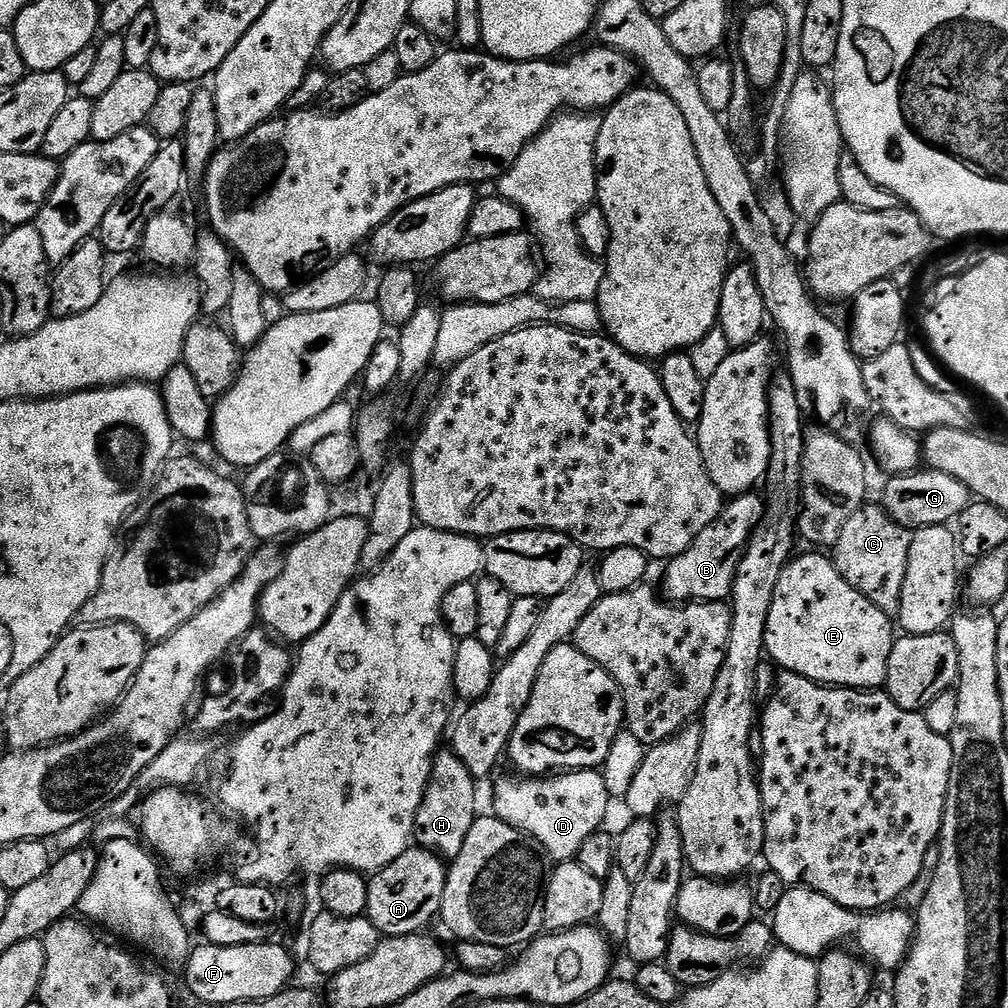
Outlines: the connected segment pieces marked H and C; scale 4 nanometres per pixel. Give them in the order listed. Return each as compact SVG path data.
M448 748L437 751L432 761L431 777L424 792L422 806L415 815L415 843L441 859L459 859L465 838L478 819L476 788L476 781L455 752Z
M864 506L853 512L848 525L844 527L844 535L834 545L834 563L853 588L869 597L885 613L895 613L900 607L909 539L909 529L900 527L883 508Z

